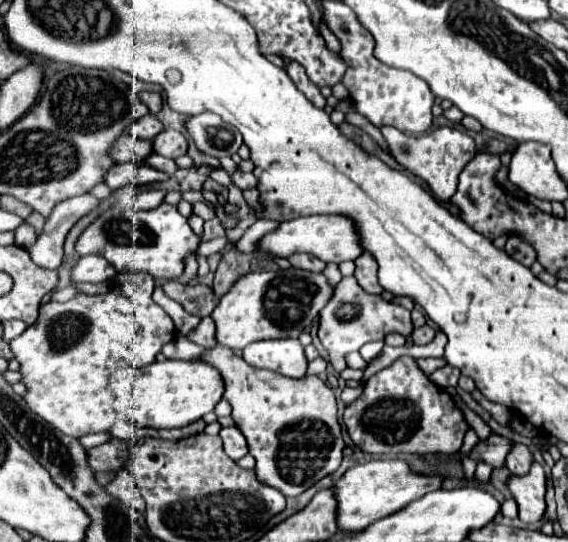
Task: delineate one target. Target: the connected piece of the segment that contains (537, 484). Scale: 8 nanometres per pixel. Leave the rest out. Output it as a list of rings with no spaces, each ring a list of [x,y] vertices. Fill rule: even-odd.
[[[533,463],[531,471],[523,477],[511,477],[509,489],[519,505],[519,519],[523,523],[537,523],[545,515],[545,471]]]

